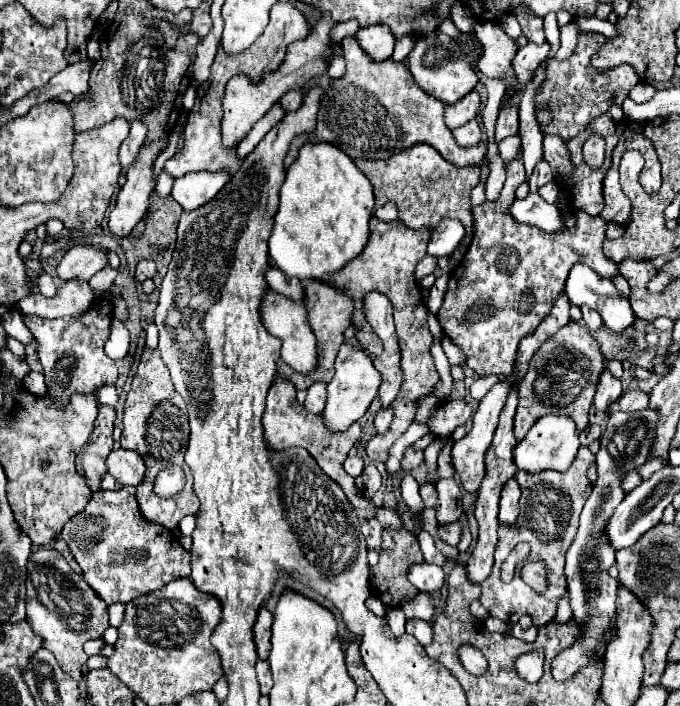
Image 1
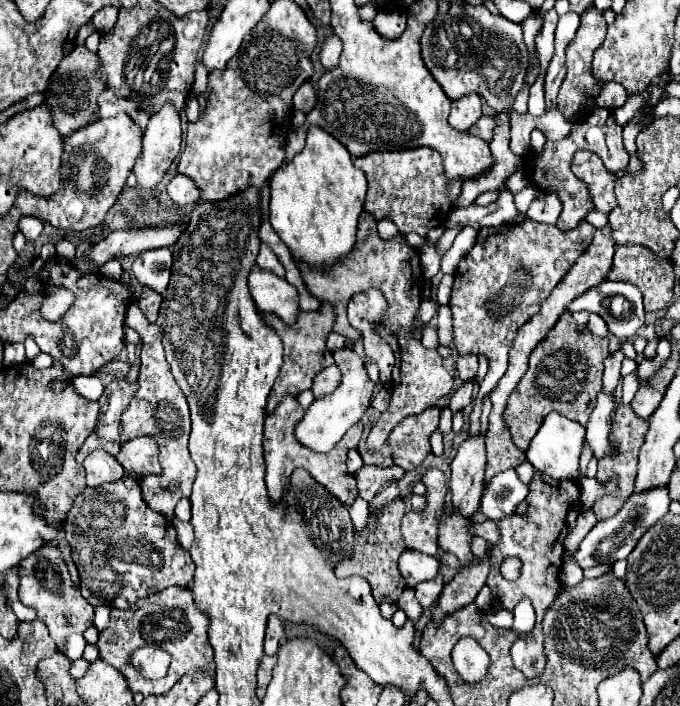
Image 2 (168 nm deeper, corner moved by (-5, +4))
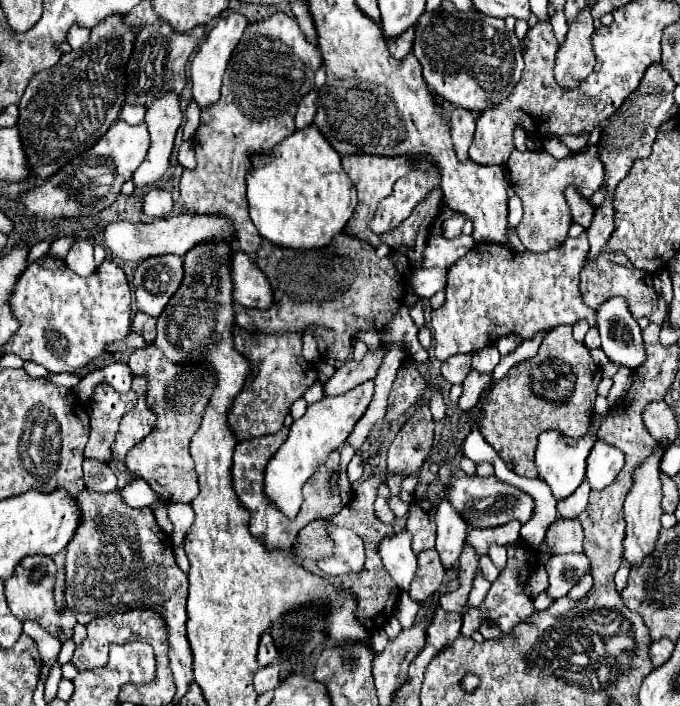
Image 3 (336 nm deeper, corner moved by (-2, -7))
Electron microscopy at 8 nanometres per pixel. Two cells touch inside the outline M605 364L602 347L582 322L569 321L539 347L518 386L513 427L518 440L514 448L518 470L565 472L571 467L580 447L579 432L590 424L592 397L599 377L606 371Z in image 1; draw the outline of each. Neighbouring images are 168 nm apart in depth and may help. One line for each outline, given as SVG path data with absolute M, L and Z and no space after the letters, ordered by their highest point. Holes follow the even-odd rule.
M571 320L564 324L535 352L518 386L513 427L516 440L523 440L535 422L547 414L569 416L574 420L578 433L583 431L590 424L592 397L595 397L599 377L606 371L605 364L602 347L584 323Z
M547 414L539 418L523 440L514 448L514 463L518 470L541 473L555 470L565 472L571 467L579 450L579 433L573 419L560 414Z

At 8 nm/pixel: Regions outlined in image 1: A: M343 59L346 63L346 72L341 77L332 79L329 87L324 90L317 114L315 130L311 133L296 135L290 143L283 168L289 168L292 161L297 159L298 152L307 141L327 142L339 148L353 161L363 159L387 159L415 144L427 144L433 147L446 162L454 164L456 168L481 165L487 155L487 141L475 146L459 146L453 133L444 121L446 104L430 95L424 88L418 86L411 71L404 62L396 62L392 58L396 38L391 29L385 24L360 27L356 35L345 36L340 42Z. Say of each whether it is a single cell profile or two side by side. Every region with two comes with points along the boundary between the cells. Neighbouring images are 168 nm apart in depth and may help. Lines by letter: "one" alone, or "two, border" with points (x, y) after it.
A: two, border (356, 35), (358, 44), (372, 59), (381, 61), (389, 56), (391, 57)

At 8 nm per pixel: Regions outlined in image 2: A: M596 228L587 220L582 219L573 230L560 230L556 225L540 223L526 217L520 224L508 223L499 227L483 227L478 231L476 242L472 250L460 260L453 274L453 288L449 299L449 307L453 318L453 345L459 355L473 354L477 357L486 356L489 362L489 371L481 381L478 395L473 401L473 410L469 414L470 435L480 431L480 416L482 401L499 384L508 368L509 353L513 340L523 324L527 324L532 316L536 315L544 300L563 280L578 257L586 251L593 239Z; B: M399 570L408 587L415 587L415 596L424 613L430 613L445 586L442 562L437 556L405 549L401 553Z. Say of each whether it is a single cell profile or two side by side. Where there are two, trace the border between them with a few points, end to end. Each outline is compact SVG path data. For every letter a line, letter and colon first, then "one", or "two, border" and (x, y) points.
A: one
B: two, border (441, 569), (432, 579), (427, 579), (414, 586)

